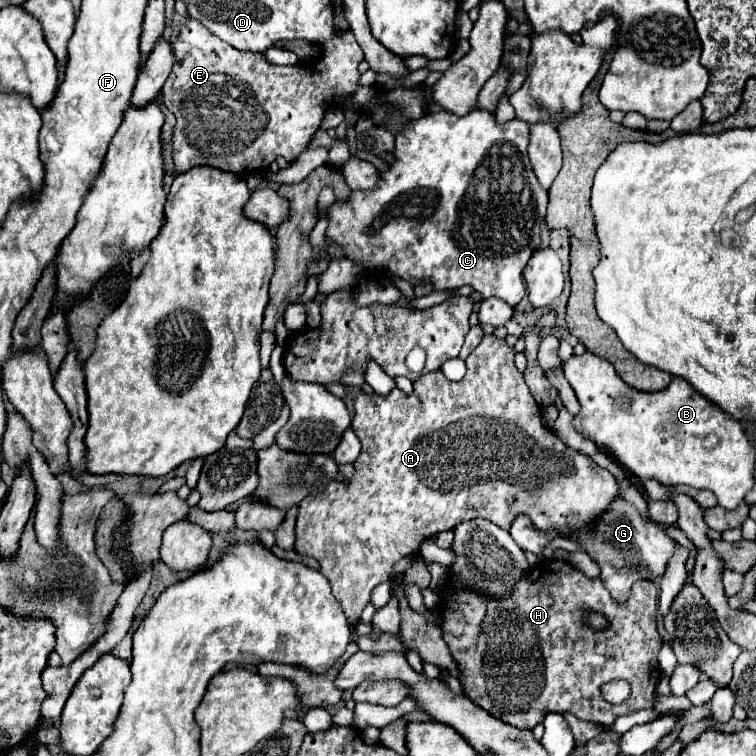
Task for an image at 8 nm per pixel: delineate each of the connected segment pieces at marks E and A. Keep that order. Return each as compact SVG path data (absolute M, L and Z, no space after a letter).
M184 18L180 32L172 42L174 66L172 74L162 88L164 104L176 116L174 128L174 164L176 172L188 172L194 166L212 166L224 172L246 174L268 168L278 156L294 162L298 154L310 144L314 132L320 128L324 112L332 106L344 106L346 96L354 96L354 104L360 112L368 112L376 100L374 86L358 86L358 64L364 58L350 30L338 32L324 46L324 56L318 62L306 62L300 66L276 66L270 64L260 52L240 52L226 42L220 42L214 34L208 34L194 18Z
M488 334L484 336L484 340L480 342L480 346L468 356L468 372L460 382L448 380L440 370L428 372L420 378L414 380L414 392L408 396L402 390L398 390L396 386L390 390L388 396L378 396L378 394L358 394L354 398L354 420L352 420L352 428L356 432L356 436L362 442L362 452L354 462L354 478L348 480L348 484L338 484L336 480L332 480L322 492L318 492L316 496L308 496L304 498L304 502L300 502L300 512L298 512L298 522L296 522L296 552L312 556L320 562L320 572L328 578L330 586L332 586L332 594L336 596L336 600L340 602L340 606L344 608L344 614L348 618L348 622L358 622L360 614L364 610L364 606L370 602L370 592L376 584L386 582L392 578L392 568L394 564L408 556L408 554L416 554L420 544L432 536L436 536L438 532L444 530L454 530L460 522L464 520L474 520L474 518L484 518L490 520L498 526L502 526L504 530L510 528L512 520L518 514L528 514L534 522L534 526L542 532L548 534L568 534L574 528L584 528L586 524L590 524L594 518L598 518L602 512L608 510L608 506L612 504L612 500L618 496L618 482L616 478L600 468L596 462L592 462L592 458L588 458L586 454L568 448L548 426L544 426L542 422L542 406L534 400L534 396L530 394L524 376L516 370L514 366L514 350L500 338Z

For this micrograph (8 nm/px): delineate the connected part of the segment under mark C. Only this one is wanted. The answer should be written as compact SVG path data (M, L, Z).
M474 108L472 112L468 112L462 118L452 118L452 114L444 114L444 110L440 110L440 112L428 112L418 120L410 120L400 130L400 134L396 134L396 146L392 152L394 162L390 162L386 170L378 170L378 184L370 190L352 190L352 194L346 200L336 200L334 204L330 204L326 208L326 216L328 216L326 238L330 242L336 242L342 248L344 258L356 262L362 268L368 268L374 274L386 272L390 276L408 280L412 284L428 280L432 284L434 292L470 286L478 294L482 294L482 298L496 296L496 298L502 298L504 302L508 302L510 306L516 306L526 294L522 270L524 270L526 262L532 258L532 254L540 248L540 224L544 222L546 206L548 206L548 190L544 190L540 186L540 182L536 180L526 148L528 148L528 124L526 122L514 118L510 122L498 126L490 112L478 110L478 108Z

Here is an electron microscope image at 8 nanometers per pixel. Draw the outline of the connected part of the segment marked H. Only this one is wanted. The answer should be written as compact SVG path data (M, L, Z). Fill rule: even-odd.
M548 558L534 564L524 578L516 580L512 594L506 594L504 598L486 598L484 594L460 584L460 580L448 582L440 590L438 610L444 616L442 636L450 646L450 654L460 670L464 696L506 724L532 730L550 712L570 712L580 720L610 728L618 716L654 706L652 694L660 680L658 650L662 640L656 630L658 588L650 580L636 582L628 600L618 604L604 588L600 578L588 578L568 562ZM584 608L604 614L610 626L604 632L590 630L582 620ZM618 678L632 684L632 694L622 704L610 704L602 698L600 686Z

